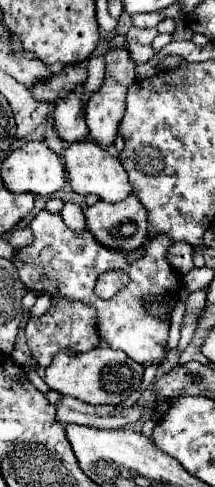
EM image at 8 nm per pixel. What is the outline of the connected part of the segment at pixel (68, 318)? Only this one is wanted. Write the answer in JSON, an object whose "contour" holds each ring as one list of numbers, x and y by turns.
{"contour":[[60,298,60,302,50,306,44,316,30,318,30,322,26,326,26,340,32,350,32,358,36,358,40,362,40,366,47,367,48,362,56,356,58,350,74,348,74,352,88,352,90,348,96,348,102,342,98,338,96,320,98,318,96,318,94,306,76,302,76,300,68,300,68,298]]}

